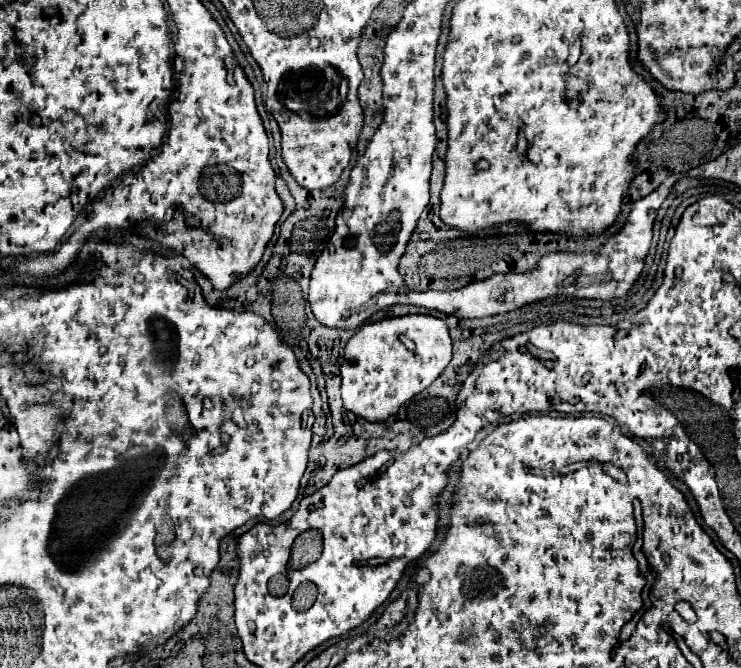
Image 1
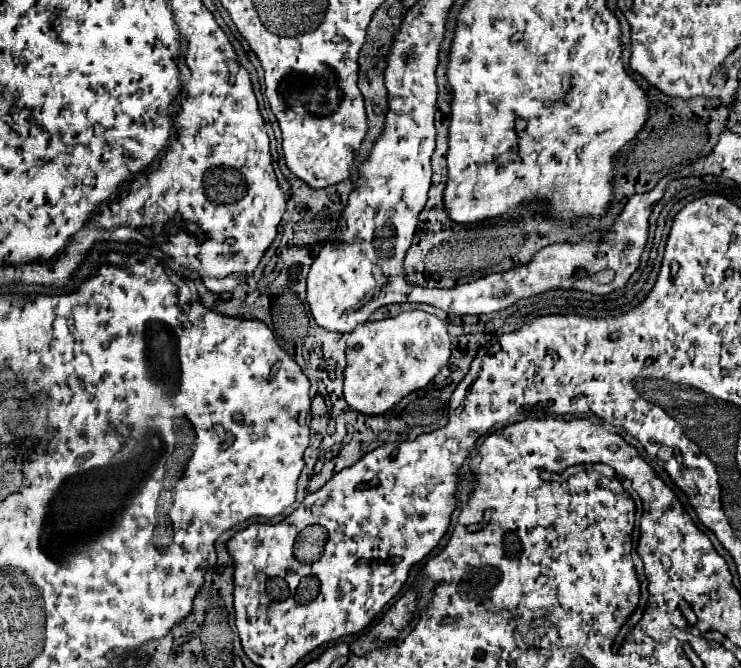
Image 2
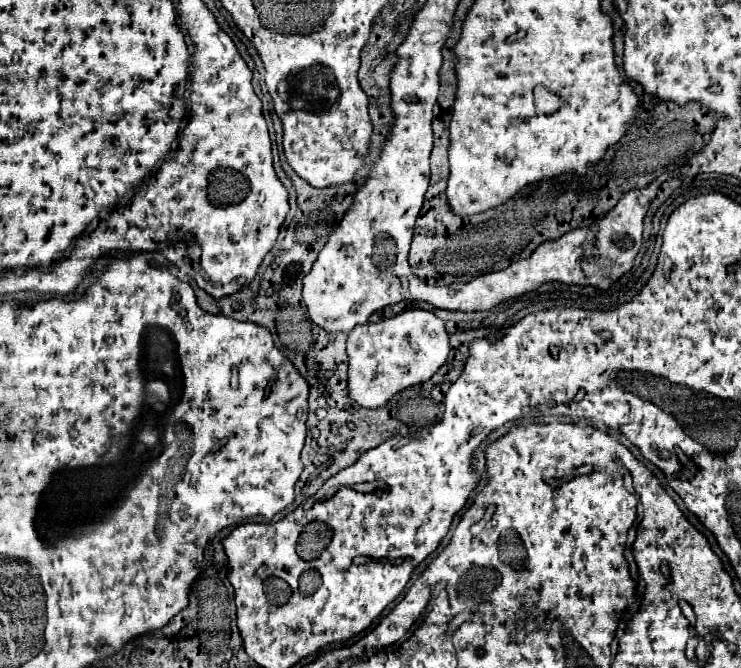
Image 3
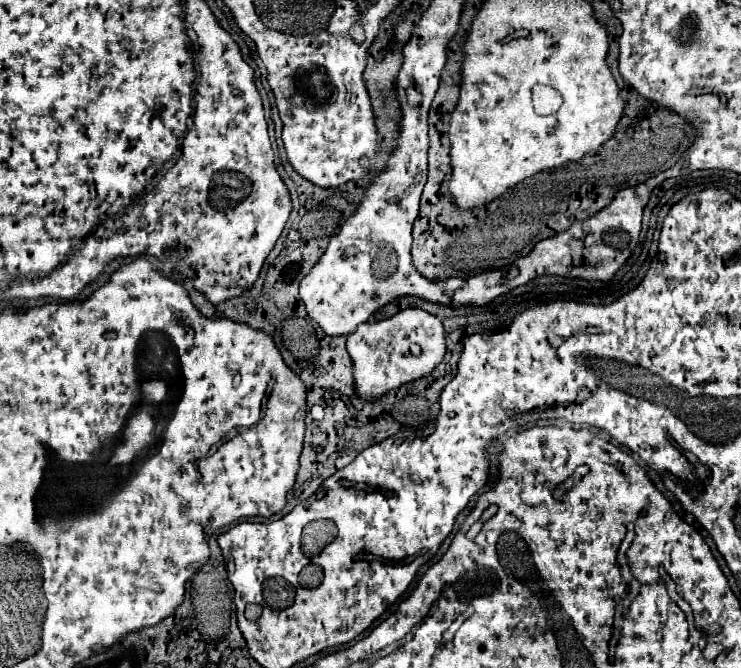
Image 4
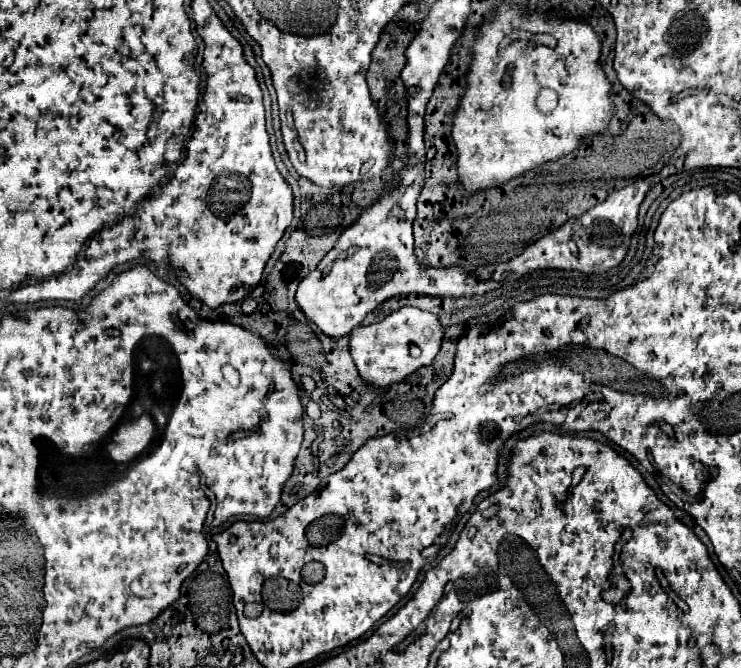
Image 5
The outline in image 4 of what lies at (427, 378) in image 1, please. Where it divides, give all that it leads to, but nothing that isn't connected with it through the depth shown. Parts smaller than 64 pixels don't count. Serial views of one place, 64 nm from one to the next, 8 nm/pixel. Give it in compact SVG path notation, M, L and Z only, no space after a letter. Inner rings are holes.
M406 308L388 320L360 324L360 328L348 336L346 348L354 366L352 374L356 394L366 402L374 402L394 388L430 376L432 370L444 360L446 332L442 320L434 314L422 308Z

